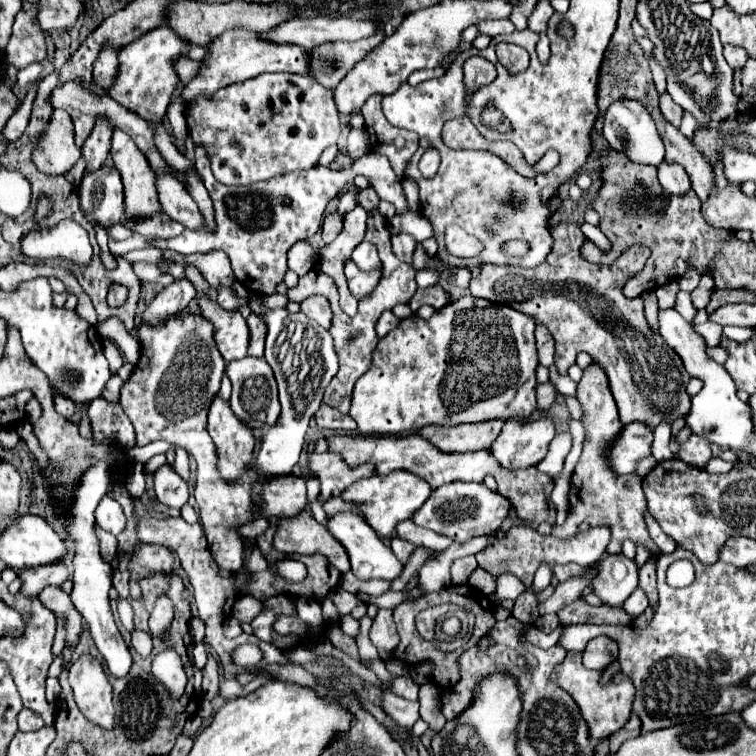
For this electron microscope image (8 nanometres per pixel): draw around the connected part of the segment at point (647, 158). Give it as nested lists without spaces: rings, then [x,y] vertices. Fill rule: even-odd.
[[[622,99],[622,101],[612,103],[608,113],[606,113],[602,135],[614,151],[624,153],[630,161],[634,161],[638,165],[660,165],[662,159],[664,159],[666,151],[664,151],[662,137],[656,131],[656,125],[654,125],[650,113],[638,101]]]

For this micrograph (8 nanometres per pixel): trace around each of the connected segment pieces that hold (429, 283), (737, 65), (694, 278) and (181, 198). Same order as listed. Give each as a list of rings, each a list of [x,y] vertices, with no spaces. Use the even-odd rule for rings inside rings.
[[[426,267],[426,269],[416,271],[416,283],[418,283],[418,287],[422,287],[422,289],[438,285],[440,279],[442,279],[442,271],[438,271],[438,269]]]
[[[724,45],[724,57],[732,69],[742,69],[744,63],[748,61],[746,49],[736,47],[736,45]]]
[[[688,271],[686,275],[682,275],[682,279],[678,279],[678,285],[680,285],[682,291],[694,291],[698,281],[700,281],[700,273],[698,271]]]
[[[158,175],[158,195],[162,209],[178,223],[182,223],[190,231],[204,229],[204,219],[198,211],[198,205],[184,189],[184,185],[170,175]]]

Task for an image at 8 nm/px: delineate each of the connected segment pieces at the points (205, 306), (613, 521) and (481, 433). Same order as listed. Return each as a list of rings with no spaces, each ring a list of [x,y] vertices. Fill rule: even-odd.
[[[198,299],[202,315],[214,325],[214,339],[224,361],[244,359],[250,345],[250,329],[238,311],[226,311],[216,301]]]
[[[592,361],[590,367],[584,369],[584,377],[578,383],[578,401],[584,409],[584,427],[586,427],[586,441],[584,441],[584,451],[582,457],[574,469],[572,475],[572,483],[570,483],[570,511],[568,517],[562,525],[554,525],[552,527],[552,535],[558,539],[568,539],[576,535],[576,529],[582,521],[590,523],[590,527],[596,525],[608,525],[612,529],[612,539],[608,545],[608,553],[620,553],[622,551],[622,543],[626,539],[634,541],[634,543],[644,543],[648,547],[650,553],[658,555],[658,547],[652,543],[652,539],[648,537],[648,529],[644,523],[644,511],[646,507],[646,497],[642,491],[642,479],[634,473],[630,475],[616,475],[614,471],[610,471],[608,461],[606,461],[606,451],[610,447],[610,443],[614,441],[614,437],[620,433],[622,423],[618,419],[618,407],[616,401],[610,393],[610,385],[608,385],[608,377],[604,373],[604,369]]]
[[[484,421],[472,425],[458,427],[436,427],[428,425],[418,431],[418,435],[426,437],[438,451],[442,453],[464,453],[464,451],[480,451],[488,449],[492,441],[498,437],[502,429],[502,421]]]

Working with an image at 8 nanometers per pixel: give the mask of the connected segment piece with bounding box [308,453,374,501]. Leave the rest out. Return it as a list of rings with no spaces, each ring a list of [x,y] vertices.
[[[312,453],[308,459],[308,475],[320,481],[320,497],[326,501],[330,497],[338,497],[346,487],[362,477],[372,477],[372,465],[360,465],[350,469],[340,455],[336,453]]]

